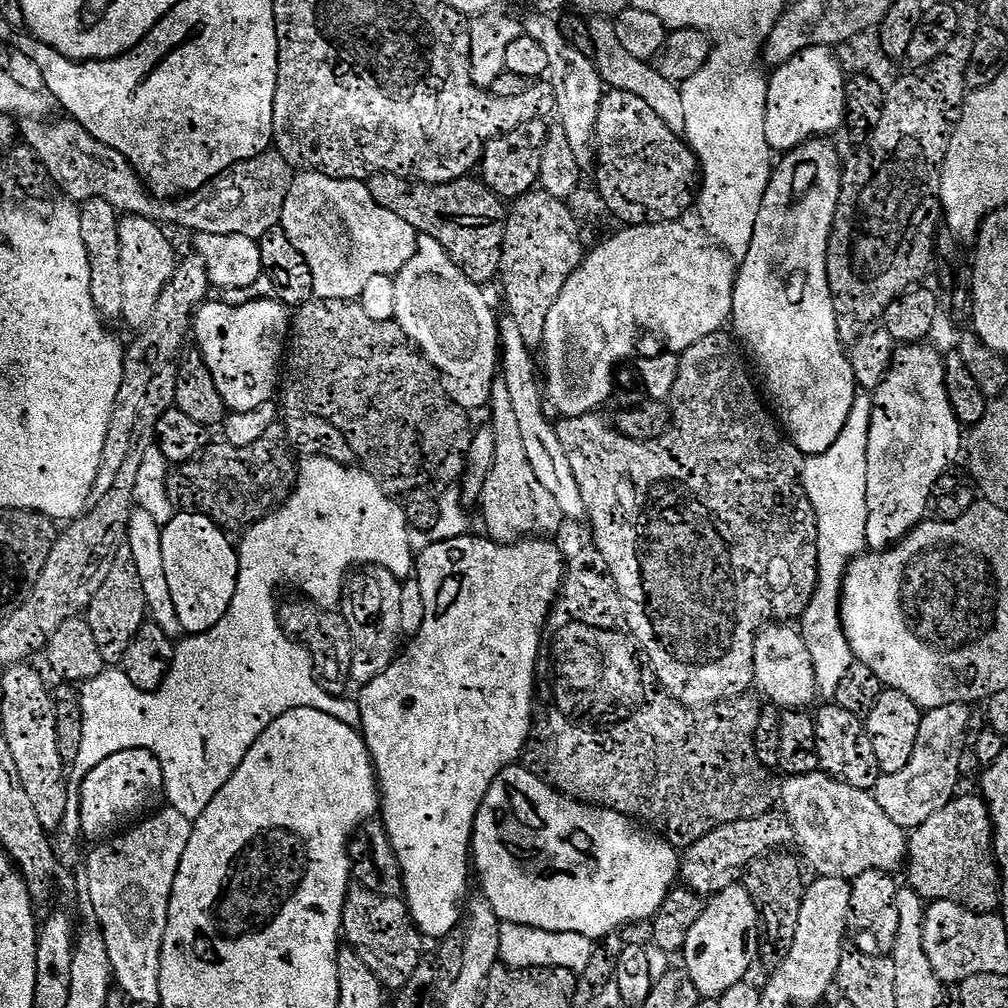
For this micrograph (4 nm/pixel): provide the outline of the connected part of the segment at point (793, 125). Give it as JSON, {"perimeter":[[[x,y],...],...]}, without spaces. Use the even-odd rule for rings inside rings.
{"perimeter":[[[811,48],[800,52],[790,62],[781,64],[771,73],[768,82],[768,101],[766,102],[766,142],[773,153],[795,152],[801,145],[813,138],[828,138],[831,132],[838,133],[845,127],[846,73],[841,61],[834,57],[833,49]]]}

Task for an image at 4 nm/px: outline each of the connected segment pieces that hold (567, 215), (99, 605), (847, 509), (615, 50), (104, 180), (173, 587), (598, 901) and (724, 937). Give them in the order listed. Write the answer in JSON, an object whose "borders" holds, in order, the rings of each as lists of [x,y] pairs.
{"borders":[[[[536,188],[515,199],[513,205],[520,208],[524,198],[528,204],[532,204],[532,208],[536,208],[532,228],[528,228],[532,236],[524,236],[524,244],[520,244],[520,248],[512,248],[512,252],[508,252],[508,239],[503,238],[499,273],[504,296],[508,299],[507,315],[518,324],[518,331],[526,346],[536,350],[544,342],[546,318],[555,311],[556,299],[561,296],[566,282],[583,264],[586,250],[579,241],[581,223],[565,201]]],[[[131,558],[116,560],[108,580],[102,590],[98,590],[86,613],[90,630],[94,630],[94,642],[98,642],[98,650],[105,665],[116,666],[123,661],[126,650],[130,650],[134,638],[140,633],[140,627],[146,623],[147,616],[146,594],[142,594],[142,578],[138,578],[134,562]]],[[[864,394],[857,395],[854,406],[850,410],[850,418],[846,418],[846,426],[842,426],[842,434],[826,454],[807,457],[802,464],[802,483],[804,492],[808,496],[810,506],[816,515],[816,525],[818,526],[818,558],[816,559],[816,569],[818,578],[816,579],[816,592],[812,596],[812,601],[808,603],[808,609],[798,621],[798,631],[804,638],[804,645],[810,654],[810,662],[814,668],[814,678],[816,679],[816,691],[821,697],[835,697],[838,690],[838,682],[846,678],[854,663],[854,657],[848,639],[842,626],[840,617],[840,598],[844,591],[844,576],[848,573],[848,567],[858,554],[865,551],[866,545],[862,538],[866,534],[866,518],[868,517],[868,507],[866,506],[866,450],[868,449],[868,439],[870,438],[870,418],[872,417],[871,399]]],[[[592,18],[587,21],[587,24],[592,48],[596,51],[596,54],[594,53],[596,69],[600,72],[603,83],[613,92],[634,94],[639,100],[643,100],[646,106],[650,106],[650,110],[654,110],[654,114],[664,123],[664,127],[669,132],[683,134],[686,130],[686,109],[682,107],[683,91],[676,90],[673,91],[676,92],[673,96],[668,96],[669,89],[665,81],[661,80],[659,71],[649,63],[634,58],[623,48],[622,42],[618,42],[616,26],[611,19]]],[[[75,122],[67,123],[60,128],[52,129],[32,124],[25,132],[23,129],[22,140],[25,145],[28,145],[36,153],[37,159],[44,165],[51,182],[53,180],[65,192],[63,195],[69,201],[103,202],[109,204],[117,214],[141,216],[161,226],[168,226],[168,223],[177,224],[180,228],[189,228],[192,234],[202,236],[241,236],[242,238],[250,238],[259,242],[268,233],[275,232],[280,228],[282,210],[288,197],[288,189],[291,188],[294,179],[293,169],[289,168],[285,160],[279,158],[273,158],[273,160],[268,160],[269,158],[261,159],[259,163],[249,167],[247,170],[236,170],[231,174],[221,176],[219,180],[215,181],[214,186],[209,187],[207,191],[197,195],[195,198],[180,198],[175,202],[171,202],[152,195],[145,188],[143,180],[132,169],[132,165],[121,158],[113,148],[106,148],[92,136],[81,134],[82,129],[79,124]]],[[[180,512],[173,516],[171,522],[162,528],[162,566],[166,566],[166,582],[170,585],[170,598],[174,598],[174,610],[178,610],[178,622],[181,629],[189,637],[203,636],[223,622],[234,602],[234,594],[238,586],[240,573],[239,556],[232,560],[232,552],[228,552],[228,544],[224,544],[224,536],[210,517],[199,513]]],[[[513,766],[505,770],[492,784],[486,794],[484,805],[476,815],[476,826],[472,835],[470,860],[474,872],[480,875],[480,884],[484,887],[487,907],[492,909],[497,920],[506,924],[521,924],[526,928],[537,928],[546,932],[577,932],[589,936],[593,942],[603,941],[616,932],[623,924],[635,925],[637,922],[648,922],[667,904],[674,891],[680,874],[681,853],[672,847],[666,839],[652,839],[645,834],[629,817],[620,812],[611,812],[608,808],[597,808],[591,804],[581,804],[551,788],[544,780],[540,780],[531,770],[524,766]]],[[[743,883],[731,884],[726,890],[716,893],[707,901],[701,916],[690,929],[682,951],[682,967],[690,974],[694,986],[698,986],[701,997],[719,998],[734,986],[745,983],[749,979],[748,971],[754,964],[754,949],[760,938],[760,915],[756,913],[756,903],[750,898]]]]}

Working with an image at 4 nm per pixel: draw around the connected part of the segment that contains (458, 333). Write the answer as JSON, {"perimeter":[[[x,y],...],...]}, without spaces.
{"perimeter":[[[423,235],[419,237],[414,258],[395,277],[395,283],[394,323],[450,385],[456,407],[487,409],[502,357],[498,316],[484,301],[481,285],[468,279],[464,269],[434,238]]]}

